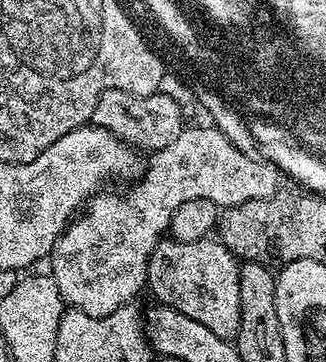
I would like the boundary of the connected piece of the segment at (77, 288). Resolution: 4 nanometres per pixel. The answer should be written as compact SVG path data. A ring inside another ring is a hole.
M213 125L207 127L182 128L182 131L166 149L150 154L144 171L133 183L131 191L127 193L100 192L87 202L84 209L72 223L65 228L64 233L57 239L49 256L50 275L59 286L61 299L71 306L85 313L89 317L109 316L124 306L128 306L133 297L146 288L147 265L155 245L166 234L171 216L179 205L196 198L211 201L218 208L233 207L245 201L257 201L278 194L277 177L279 170L273 163L268 163L260 157L247 155Z

